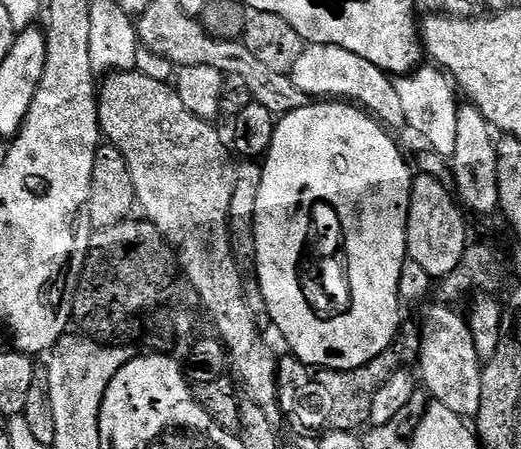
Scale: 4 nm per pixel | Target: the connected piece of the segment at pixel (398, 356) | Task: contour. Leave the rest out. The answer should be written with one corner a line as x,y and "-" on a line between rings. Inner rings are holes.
404,325
395,340
381,356
373,356
369,364
352,370
325,370
307,366
294,356
280,357
275,367
279,412
282,421
287,421
295,430
349,430
358,431
358,426
370,423
370,408
373,396
380,391
394,373
402,371
406,362
414,363
419,357
420,327

